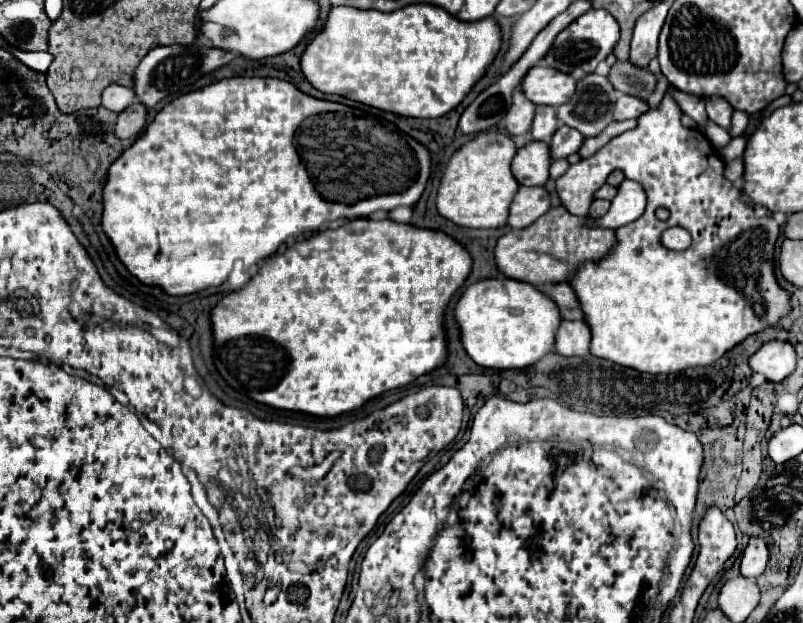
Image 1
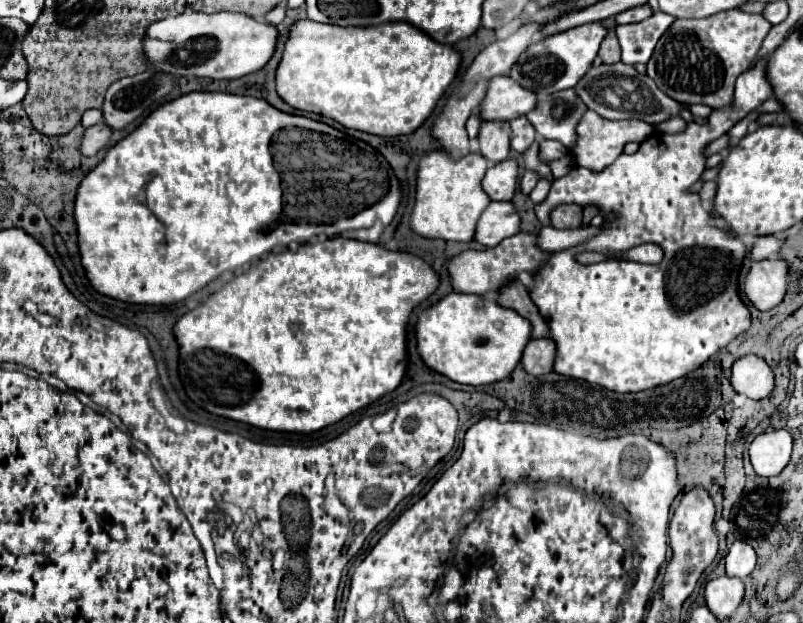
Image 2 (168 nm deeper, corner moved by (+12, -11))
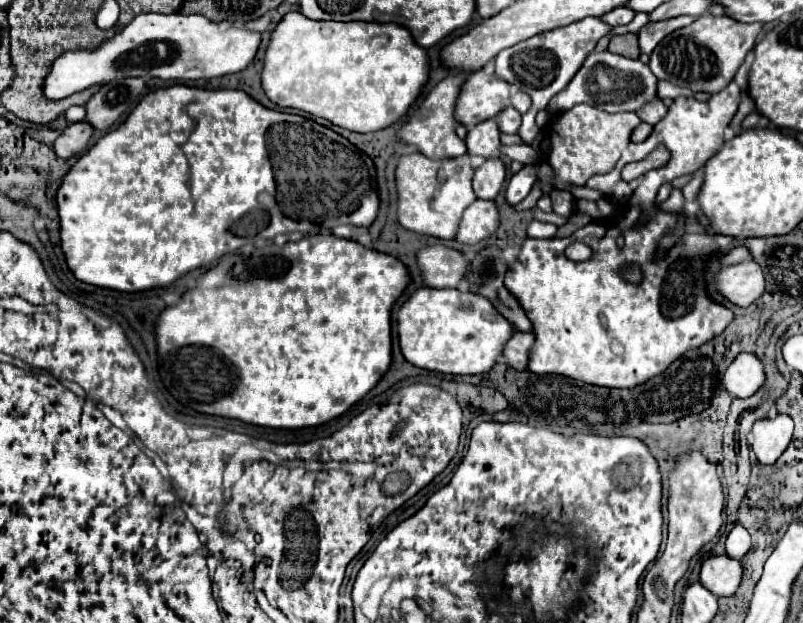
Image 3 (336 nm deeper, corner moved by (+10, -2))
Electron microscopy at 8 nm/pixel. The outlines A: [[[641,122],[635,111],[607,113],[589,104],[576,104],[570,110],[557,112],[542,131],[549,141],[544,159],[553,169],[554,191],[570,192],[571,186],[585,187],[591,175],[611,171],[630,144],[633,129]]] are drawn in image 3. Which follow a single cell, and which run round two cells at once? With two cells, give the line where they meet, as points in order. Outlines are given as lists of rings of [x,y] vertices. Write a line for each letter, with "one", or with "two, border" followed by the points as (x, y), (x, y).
A: one

